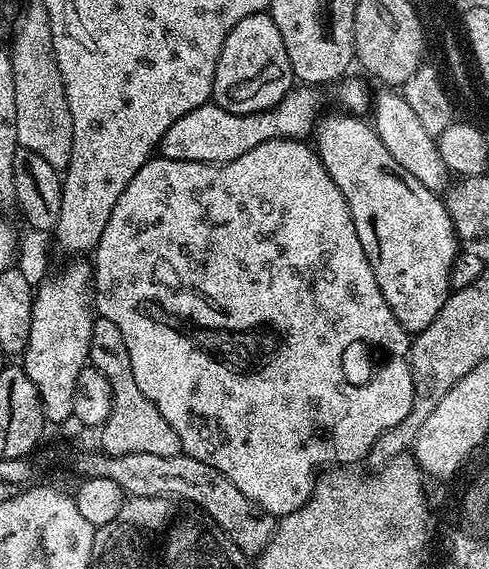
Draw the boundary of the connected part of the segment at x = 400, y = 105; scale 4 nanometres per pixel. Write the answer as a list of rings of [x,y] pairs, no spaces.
[[[380,90],[384,92],[375,93],[370,104],[370,123],[376,129],[378,138],[382,138],[382,146],[390,150],[394,157],[394,162],[402,166],[402,170],[407,170],[422,186],[426,186],[430,191],[440,194],[449,187],[450,173],[446,162],[436,149],[436,137],[426,134],[426,129],[422,127],[422,121],[415,116],[410,102],[396,90]]]

